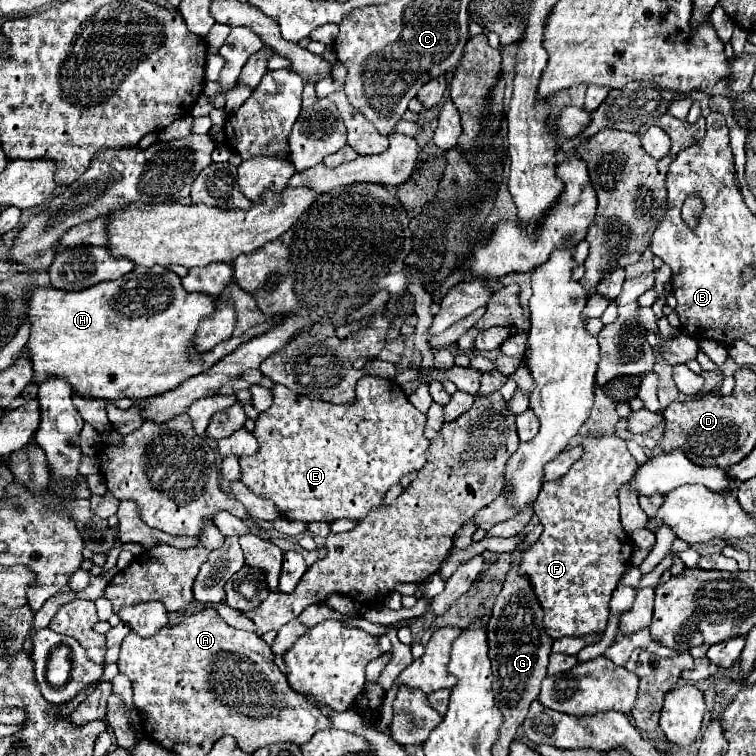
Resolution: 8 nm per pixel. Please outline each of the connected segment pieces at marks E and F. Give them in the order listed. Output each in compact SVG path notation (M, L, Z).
M363 376L357 382L355 406L337 406L323 400L311 400L277 384L273 388L271 408L261 412L255 422L253 434L259 442L259 450L257 454L239 460L239 482L247 486L255 496L275 504L281 518L293 522L363 522L363 518L373 508L383 506L383 496L391 486L399 484L401 476L413 470L421 470L427 462L425 450L429 446L429 440L423 436L425 420L427 416L413 408L403 388L393 380L381 376Z
M615 434L591 436L583 442L583 456L569 468L569 472L557 480L545 482L533 510L543 524L541 538L523 554L521 574L529 574L535 594L545 610L545 630L555 638L585 636L591 632L603 632L609 618L609 598L615 590L621 574L629 566L633 554L633 540L623 534L619 522L617 490L631 480L637 462L629 454L625 440Z

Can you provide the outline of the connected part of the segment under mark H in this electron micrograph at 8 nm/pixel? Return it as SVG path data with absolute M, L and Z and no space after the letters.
M135 266L129 274L125 274L125 278L117 278L113 282L101 282L101 284L95 284L91 288L85 288L81 292L63 292L63 290L57 290L57 288L35 288L31 298L29 298L29 312L27 316L31 318L33 322L33 328L31 328L31 336L29 336L29 342L25 344L25 350L29 350L31 354L31 360L33 360L33 372L35 372L35 378L33 382L43 382L47 376L65 376L69 380L69 384L73 386L73 392L81 394L81 396L87 396L87 398L103 398L103 400L115 400L115 398L131 398L131 400L137 400L137 398L151 398L151 396L157 396L157 394L165 394L167 390L173 390L177 388L181 382L197 376L197 374L203 374L205 370L209 370L211 366L215 366L223 356L231 354L233 350L237 350L237 346L245 344L249 338L257 338L257 334L265 334L269 332L277 322L281 322L283 318L287 316L293 316L293 314L285 314L285 316L273 316L253 328L249 328L249 332L245 332L241 338L229 338L221 344L217 344L213 350L209 352L197 352L195 346L193 346L193 338L197 336L197 326L201 322L201 318L209 318L209 314L213 312L213 306L215 306L215 298L209 298L207 294L201 294L201 292L187 292L183 286L181 286L181 278L167 270L167 268L161 268L161 266L153 266L153 268L145 268L145 266Z

